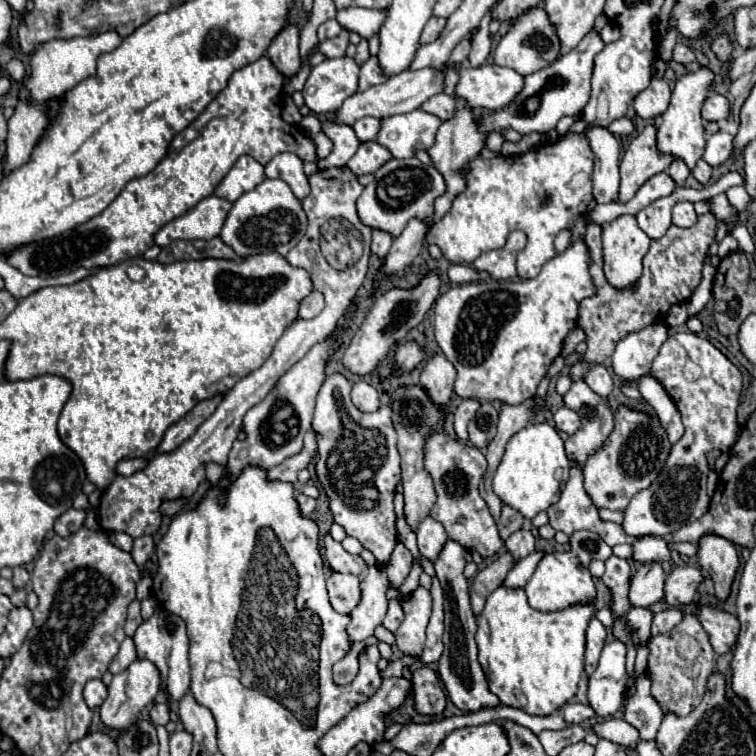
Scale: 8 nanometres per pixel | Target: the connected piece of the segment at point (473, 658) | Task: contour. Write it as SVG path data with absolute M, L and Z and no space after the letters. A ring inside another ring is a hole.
M448 540L446 546L442 548L438 560L434 562L436 568L436 576L444 588L444 652L438 660L438 674L444 682L444 688L450 696L450 700L454 702L456 708L464 710L464 712L478 712L484 708L496 708L500 706L500 700L496 694L490 692L488 688L488 680L484 676L484 670L478 662L478 648L476 648L476 616L472 614L472 606L470 606L470 596L468 596L468 580L464 578L464 554L466 550L454 542Z

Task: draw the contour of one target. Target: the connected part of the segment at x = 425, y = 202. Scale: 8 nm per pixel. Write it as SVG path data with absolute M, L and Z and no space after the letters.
M418 158L408 160L390 160L376 174L374 180L364 188L358 198L358 216L360 220L376 230L384 230L390 236L400 236L406 224L412 218L422 220L428 228L434 218L434 200L446 192L444 176L434 168L422 164Z

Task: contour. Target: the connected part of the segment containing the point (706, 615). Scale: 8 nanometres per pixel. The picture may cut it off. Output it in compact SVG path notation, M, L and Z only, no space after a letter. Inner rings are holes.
M696 604L696 616L704 626L706 634L710 636L714 652L726 654L734 646L734 640L738 638L738 628L740 628L738 618L710 604Z

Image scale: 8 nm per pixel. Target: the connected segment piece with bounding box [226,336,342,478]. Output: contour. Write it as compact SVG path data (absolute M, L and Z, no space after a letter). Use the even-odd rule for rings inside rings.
M328 336L326 340L314 344L310 352L302 360L298 360L276 382L276 386L268 392L268 396L246 412L244 432L248 434L248 438L234 442L230 456L228 456L228 464L226 464L226 472L230 472L232 478L238 476L238 472L244 466L260 466L260 468L270 470L278 466L282 460L286 460L288 456L294 456L302 450L304 434L312 426L314 400L318 394L318 388L322 386L322 380L326 378L326 366L332 362L334 354L340 348L342 348L342 340L336 336ZM284 402L292 408L292 414L284 414Z

